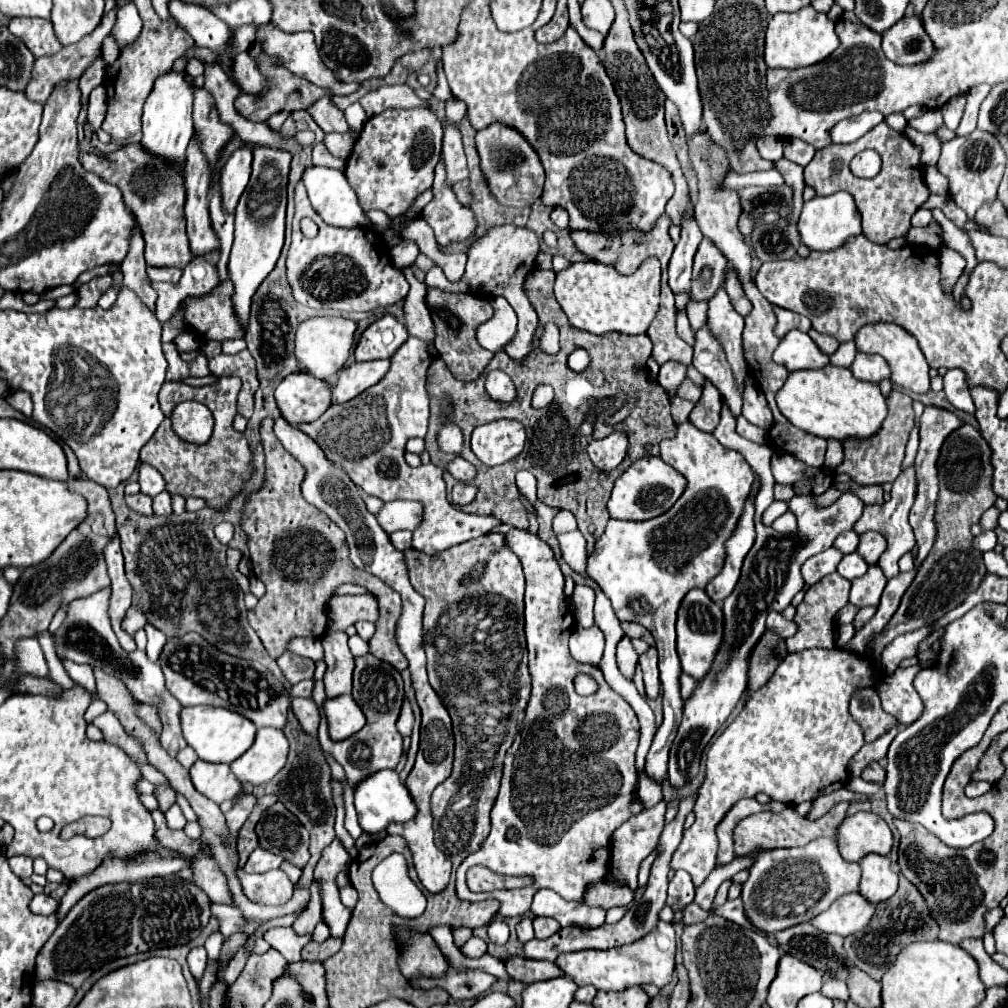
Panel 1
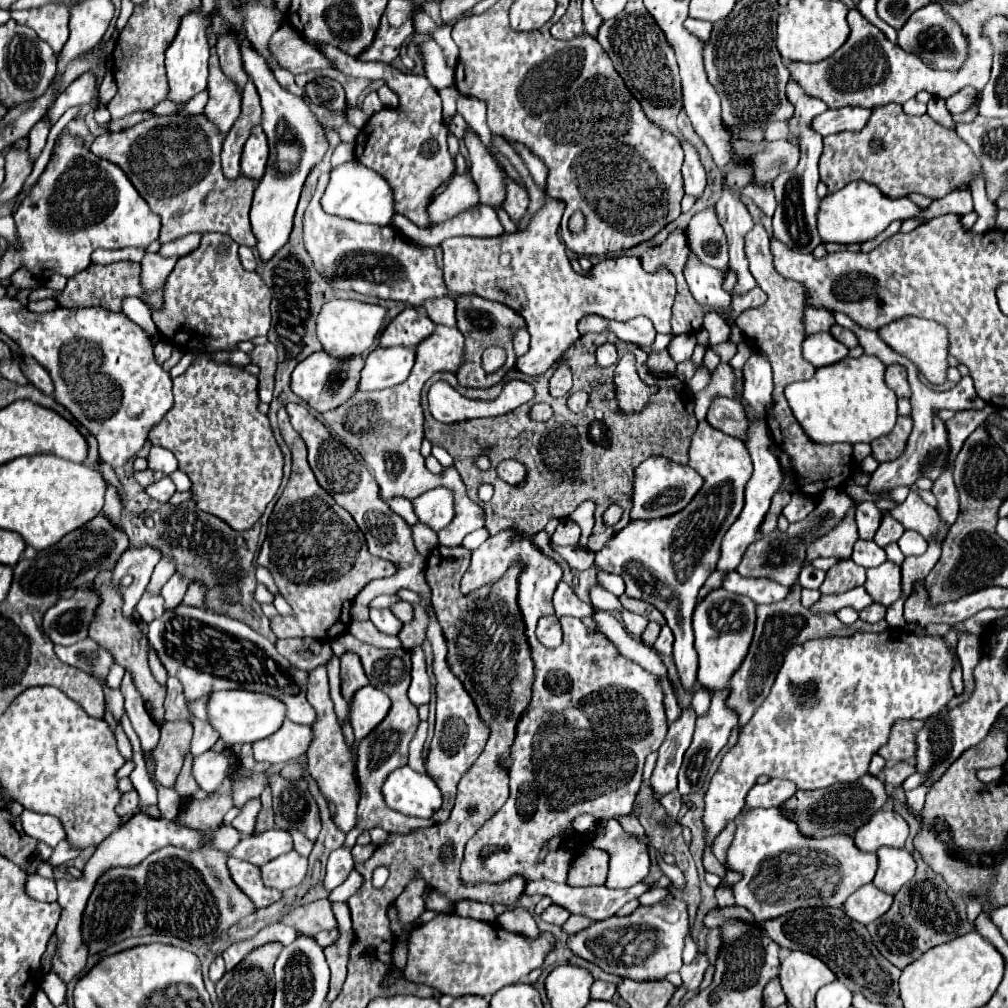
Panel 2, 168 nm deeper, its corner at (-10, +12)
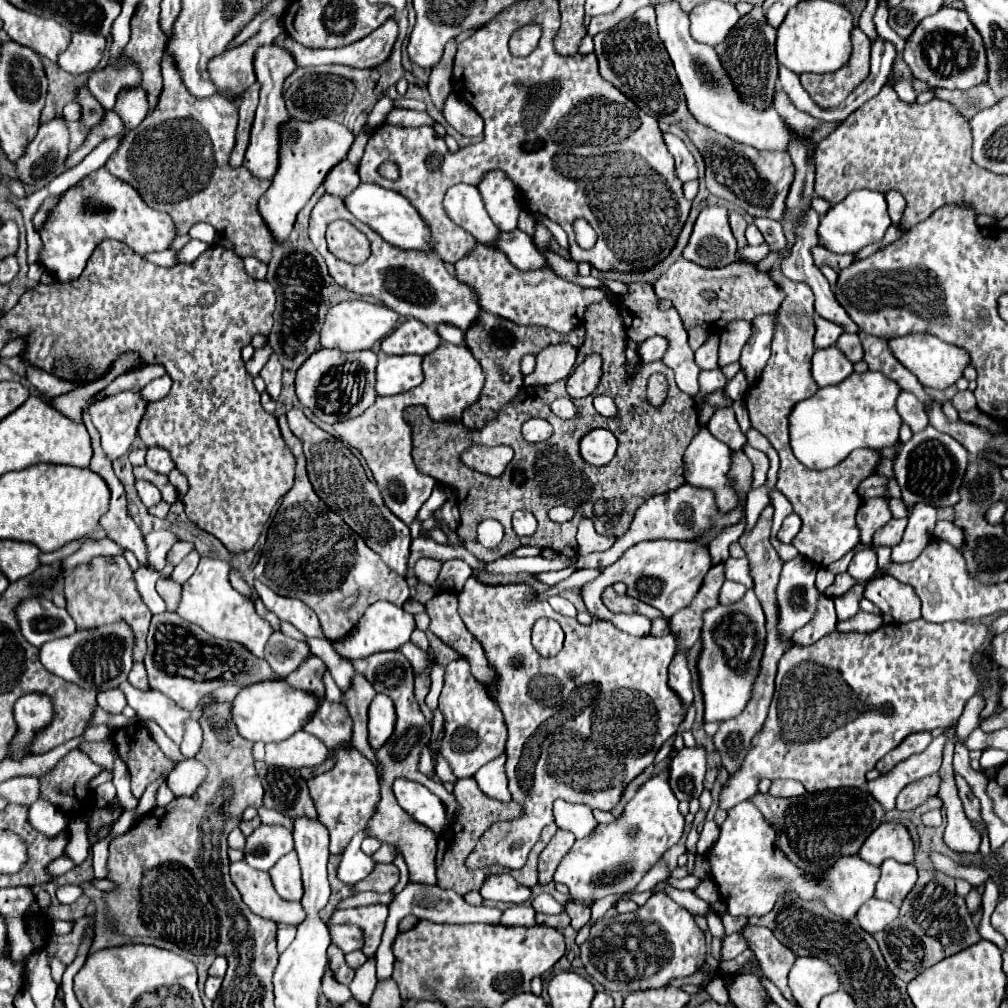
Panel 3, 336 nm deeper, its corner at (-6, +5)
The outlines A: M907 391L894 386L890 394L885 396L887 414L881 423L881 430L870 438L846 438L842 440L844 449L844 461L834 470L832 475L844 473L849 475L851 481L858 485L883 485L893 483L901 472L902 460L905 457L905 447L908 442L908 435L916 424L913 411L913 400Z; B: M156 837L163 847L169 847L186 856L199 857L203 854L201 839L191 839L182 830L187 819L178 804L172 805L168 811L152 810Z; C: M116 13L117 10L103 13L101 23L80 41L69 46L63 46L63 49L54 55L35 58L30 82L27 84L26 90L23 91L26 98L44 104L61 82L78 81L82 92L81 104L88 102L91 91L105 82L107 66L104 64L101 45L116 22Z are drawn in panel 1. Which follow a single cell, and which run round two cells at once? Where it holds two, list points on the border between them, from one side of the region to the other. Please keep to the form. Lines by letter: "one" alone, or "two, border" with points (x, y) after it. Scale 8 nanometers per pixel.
A: one
B: two, border (164, 812), (166, 823), (174, 829), (181, 829)
C: two, border (101, 52), (81, 73), (78, 80)

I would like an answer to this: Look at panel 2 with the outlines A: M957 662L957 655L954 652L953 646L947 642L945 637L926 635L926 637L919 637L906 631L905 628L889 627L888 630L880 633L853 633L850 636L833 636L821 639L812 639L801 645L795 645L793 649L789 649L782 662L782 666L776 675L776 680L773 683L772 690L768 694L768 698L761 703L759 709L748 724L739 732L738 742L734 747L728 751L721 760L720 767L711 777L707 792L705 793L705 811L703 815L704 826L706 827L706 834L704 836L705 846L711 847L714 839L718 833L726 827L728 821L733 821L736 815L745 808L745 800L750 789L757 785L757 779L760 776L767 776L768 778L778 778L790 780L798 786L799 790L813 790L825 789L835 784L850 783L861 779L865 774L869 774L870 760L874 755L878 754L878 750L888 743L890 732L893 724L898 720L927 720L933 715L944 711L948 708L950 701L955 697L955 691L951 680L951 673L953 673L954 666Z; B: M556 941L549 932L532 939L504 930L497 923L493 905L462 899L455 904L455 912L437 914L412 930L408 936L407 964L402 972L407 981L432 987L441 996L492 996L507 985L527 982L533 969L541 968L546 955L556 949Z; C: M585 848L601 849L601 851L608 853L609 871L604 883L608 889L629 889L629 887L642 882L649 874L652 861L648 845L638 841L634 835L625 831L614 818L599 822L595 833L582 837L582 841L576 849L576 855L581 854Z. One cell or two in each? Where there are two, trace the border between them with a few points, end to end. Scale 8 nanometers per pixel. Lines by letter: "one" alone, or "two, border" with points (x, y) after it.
A: one
B: two, border (454, 912), (463, 916), (496, 922)
C: one

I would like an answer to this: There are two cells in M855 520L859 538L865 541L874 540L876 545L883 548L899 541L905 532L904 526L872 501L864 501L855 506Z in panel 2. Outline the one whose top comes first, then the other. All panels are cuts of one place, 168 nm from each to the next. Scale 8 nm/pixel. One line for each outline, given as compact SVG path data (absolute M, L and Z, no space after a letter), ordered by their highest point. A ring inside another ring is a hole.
M864 501L855 506L855 520L858 536L865 541L874 540L876 530L884 518L885 511L876 506L875 502Z
M887 512L876 530L874 542L876 542L876 545L885 548L890 543L899 541L904 532L905 527L901 526L901 524Z

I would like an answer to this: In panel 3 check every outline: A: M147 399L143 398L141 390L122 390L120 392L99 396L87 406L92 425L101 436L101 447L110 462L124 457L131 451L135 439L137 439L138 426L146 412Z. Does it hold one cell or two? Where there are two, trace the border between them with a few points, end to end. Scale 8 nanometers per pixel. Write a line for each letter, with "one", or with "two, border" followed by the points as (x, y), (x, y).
A: one

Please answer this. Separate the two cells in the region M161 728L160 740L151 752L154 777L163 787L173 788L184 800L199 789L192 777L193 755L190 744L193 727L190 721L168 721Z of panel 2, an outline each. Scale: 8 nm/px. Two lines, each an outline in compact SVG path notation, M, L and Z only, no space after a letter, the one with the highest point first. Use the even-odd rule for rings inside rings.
M168 721L161 728L160 740L151 752L154 777L163 787L174 788L185 756L190 754L193 727L190 721Z
M189 754L185 756L183 767L180 774L176 778L176 783L173 788L183 800L187 796L191 796L192 793L195 793L196 790L199 789L198 783L196 783L196 780L194 780L194 777L192 777L192 761L193 755Z

